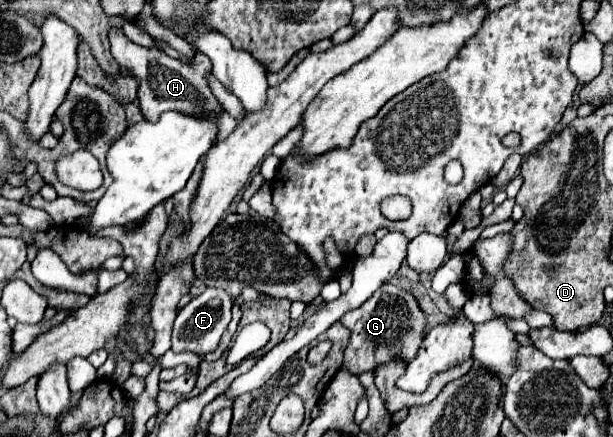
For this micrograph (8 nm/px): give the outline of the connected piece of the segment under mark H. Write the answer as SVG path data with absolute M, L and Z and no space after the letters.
M111 29L109 41L115 61L127 67L139 79L139 109L147 121L157 121L163 111L171 109L189 115L205 115L219 105L207 85L207 71L211 71L211 63L205 59L205 55L195 55L193 67L189 67L177 59L167 57L159 49L145 49L131 43L121 29Z

